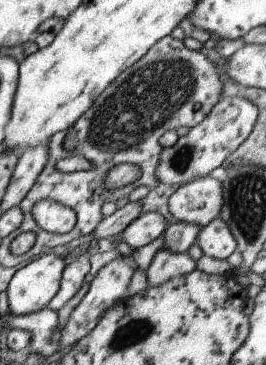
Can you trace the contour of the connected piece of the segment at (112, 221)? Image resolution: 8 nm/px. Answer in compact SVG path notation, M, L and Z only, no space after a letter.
M140 201L127 202L111 215L103 217L92 231L94 240L90 242L90 246L94 246L96 241L100 241L100 239L108 239L108 237L120 234L131 221L134 221L141 214L142 207L140 205L142 205Z

